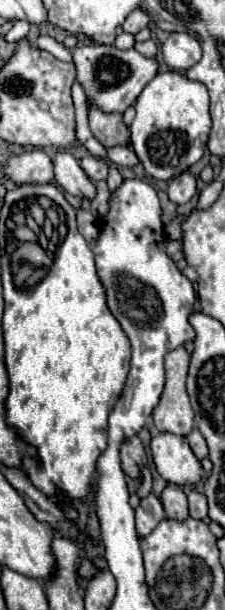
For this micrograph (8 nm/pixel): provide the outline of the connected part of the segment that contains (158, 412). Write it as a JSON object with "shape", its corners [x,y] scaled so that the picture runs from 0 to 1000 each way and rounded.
{"shape":[[[791,569],[738,582],[738,631],[676,680],[702,707],[747,707],[818,716],[862,700],[862,674],[827,644],[836,595],[844,582],[818,569]]]}

